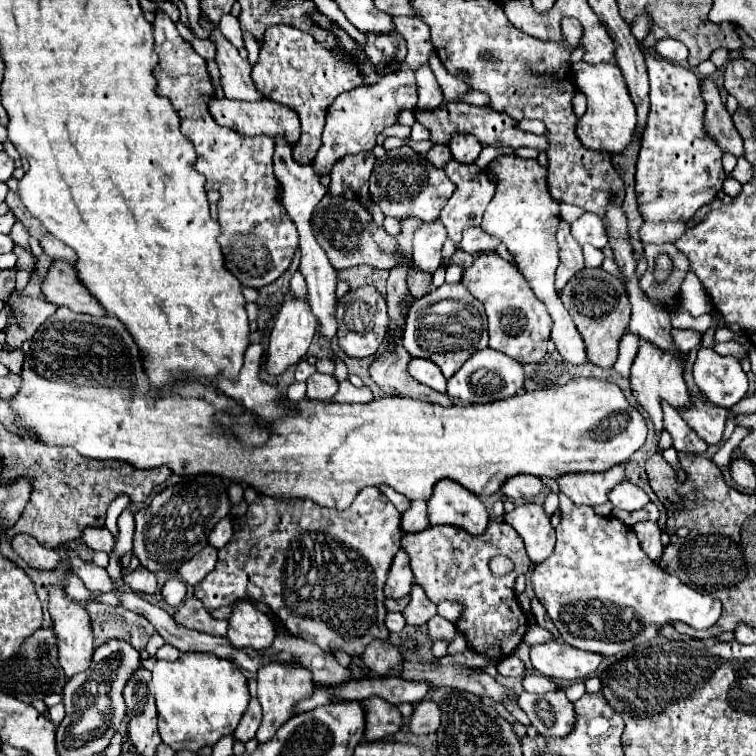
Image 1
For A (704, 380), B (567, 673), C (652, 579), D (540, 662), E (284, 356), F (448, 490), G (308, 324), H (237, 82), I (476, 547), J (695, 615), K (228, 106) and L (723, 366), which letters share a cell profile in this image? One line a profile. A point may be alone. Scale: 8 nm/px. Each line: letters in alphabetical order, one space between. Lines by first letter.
A L
B D
C J
E G
F
H
I
K

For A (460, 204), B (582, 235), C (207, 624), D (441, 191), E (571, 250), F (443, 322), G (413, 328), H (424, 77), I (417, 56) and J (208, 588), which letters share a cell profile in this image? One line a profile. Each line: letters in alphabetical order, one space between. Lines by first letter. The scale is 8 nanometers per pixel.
A
B
C
D
E
F G
H
I
J

